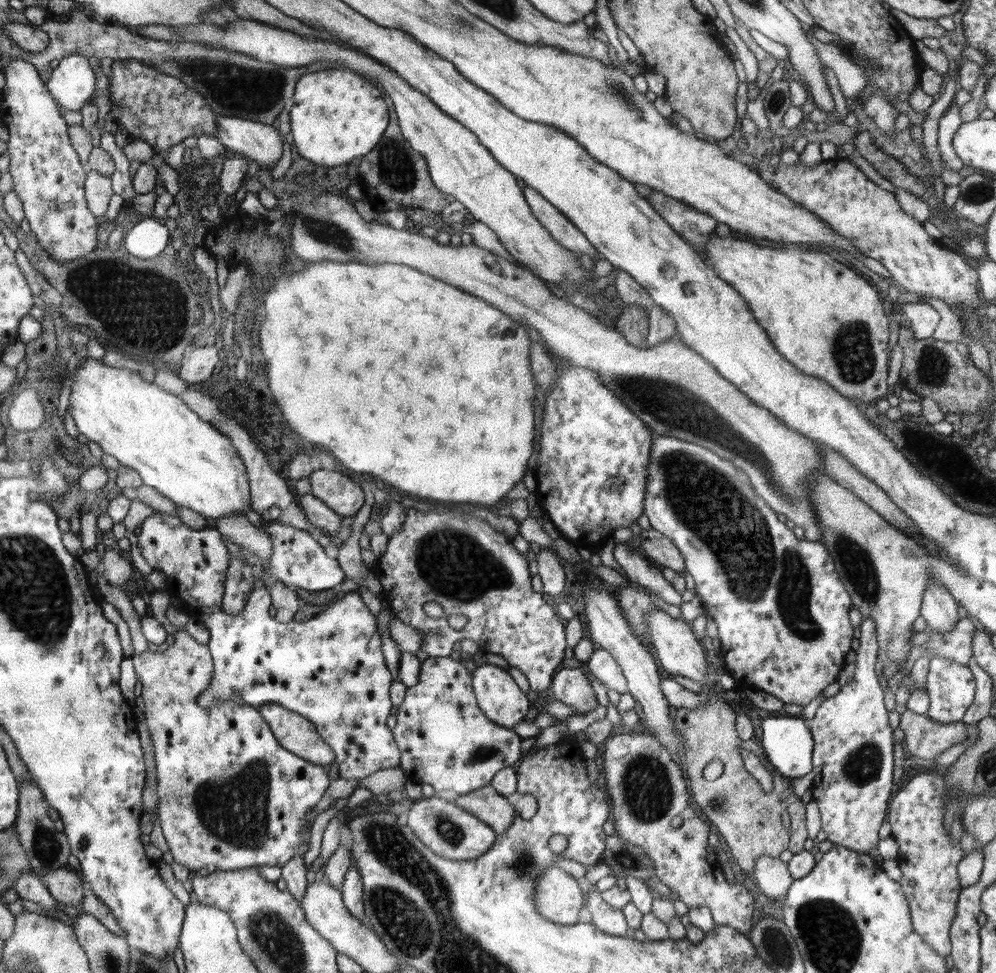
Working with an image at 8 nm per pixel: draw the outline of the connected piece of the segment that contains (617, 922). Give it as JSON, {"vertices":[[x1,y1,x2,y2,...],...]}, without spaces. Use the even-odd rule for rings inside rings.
{"vertices":[[582,877,578,883,581,892,588,895,586,907,592,915,593,923,598,928,598,931,610,936,627,937,628,922,626,922,624,913,604,902,596,885,590,883,585,877]]}

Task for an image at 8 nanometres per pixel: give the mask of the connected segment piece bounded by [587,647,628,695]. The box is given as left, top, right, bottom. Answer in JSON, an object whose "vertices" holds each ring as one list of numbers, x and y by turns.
{"vertices":[[596,647,587,662,587,667,607,689,613,689,620,695,628,693,626,677,620,670,617,660,607,650]]}

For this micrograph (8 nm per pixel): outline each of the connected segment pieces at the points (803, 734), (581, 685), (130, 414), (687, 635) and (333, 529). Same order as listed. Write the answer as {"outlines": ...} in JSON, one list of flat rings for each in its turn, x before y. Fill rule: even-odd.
{"outlines":[[[797,716,767,717,761,723,762,746,772,768,791,780,813,770,814,739,803,719]],[[563,668,554,673,550,688,554,698,586,714,598,706,598,700,589,680,581,669]],[[89,357,79,369,70,371,72,385,68,416,76,432,95,442,104,453,115,457,120,465,137,470,144,485,156,489,177,506,192,509,204,518,215,520,227,514,245,516,246,510,251,508,250,483,244,463,232,447,230,438,201,420,176,395,164,391,154,382,146,382,138,371,114,368,104,364,101,359]],[[655,608,649,612,647,627,650,631,651,645,655,648,657,660,662,664,662,668,673,675,679,674,695,680,702,685,706,684,708,674,708,662,706,661,706,651,702,649,701,641,694,637,693,630,681,618,673,618,666,611]],[[306,494,300,496,300,501,297,503,312,526,328,530,332,538,338,534,342,524,341,516,328,508,324,502,318,500,312,494]]]}

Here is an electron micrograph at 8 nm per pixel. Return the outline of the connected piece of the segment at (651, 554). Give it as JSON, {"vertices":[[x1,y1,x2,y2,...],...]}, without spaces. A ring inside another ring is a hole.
{"vertices":[[652,528,642,529,639,535,647,559,663,567,671,568,674,572,683,573,685,571,682,554,666,535]]}

